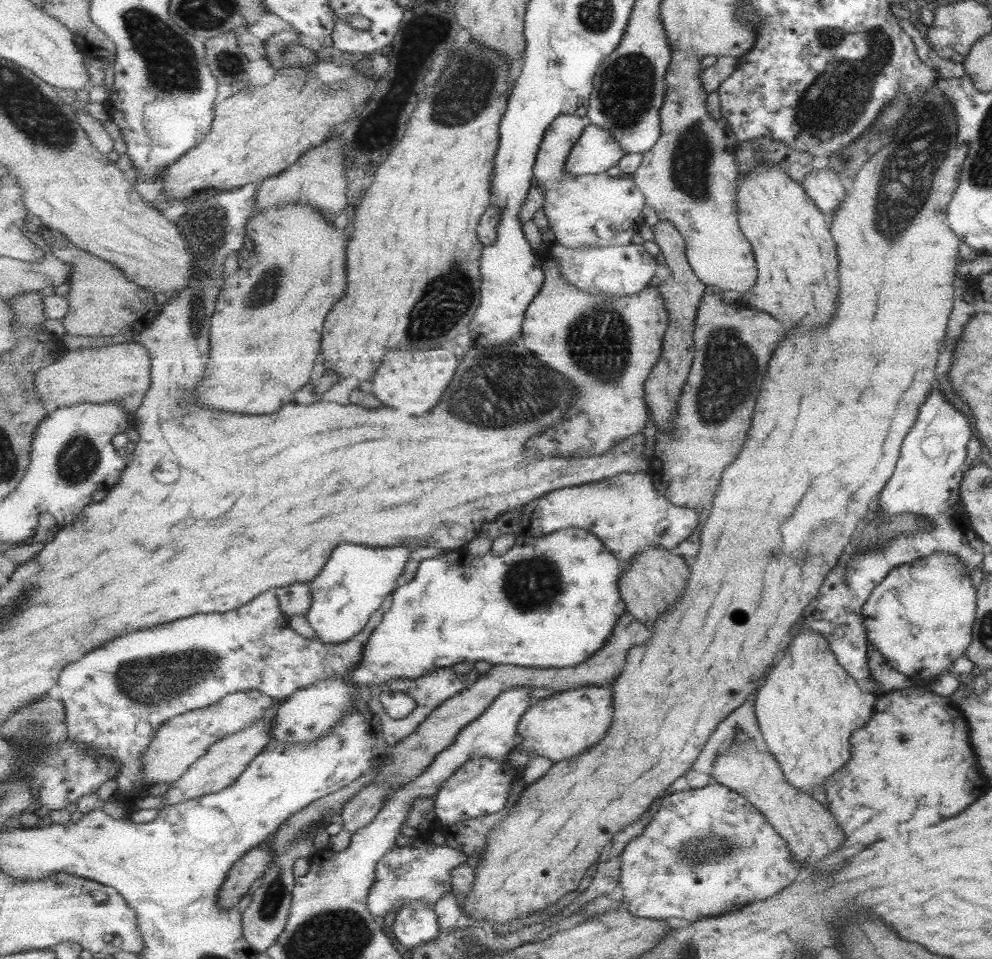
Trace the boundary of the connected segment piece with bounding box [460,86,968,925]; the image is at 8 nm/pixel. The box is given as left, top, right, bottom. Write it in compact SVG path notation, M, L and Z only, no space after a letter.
M932 86L925 89L922 99L913 99L913 106L919 112L907 112L905 118L898 122L899 128L891 144L881 148L870 156L863 166L855 173L851 190L844 190L843 199L834 214L828 219L829 232L839 260L839 296L835 302L835 318L821 328L821 332L805 332L803 326L791 327L790 332L778 343L771 353L767 363L765 376L760 384L755 400L755 415L747 440L739 451L737 459L722 472L718 491L715 493L710 514L702 523L701 546L698 554L689 562L691 578L685 594L678 602L664 612L655 622L653 636L645 644L630 649L627 655L626 667L622 676L616 679L614 690L614 715L611 728L606 737L595 746L574 759L555 763L546 776L526 787L515 808L488 832L487 852L479 860L476 869L477 880L473 890L464 897L460 896L462 910L475 922L488 920L507 924L520 919L523 915L542 915L548 907L559 903L567 894L574 892L585 879L587 871L596 864L605 850L611 844L613 836L637 822L657 801L665 797L670 786L691 768L691 762L703 750L709 734L733 709L749 700L750 696L762 684L765 672L773 665L782 650L782 644L788 638L788 632L802 615L803 609L815 598L816 592L823 582L825 575L844 556L851 538L856 535L860 524L870 514L870 505L875 501L884 484L889 480L897 463L900 444L915 423L919 406L923 405L926 396L933 388L934 370L938 348L945 338L945 324L951 312L953 278L955 262L957 262L957 245L960 239L951 232L945 222L947 203L953 197L957 188L959 166L966 156L965 144L957 144L955 138L955 115L950 102L944 94Z

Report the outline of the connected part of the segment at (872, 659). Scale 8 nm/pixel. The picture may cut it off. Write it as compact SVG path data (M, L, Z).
M867 644L866 661L870 677L876 680L878 686L878 690L876 690L877 694L916 685L916 682L913 682L910 678L892 670L892 668L886 664L881 654L871 645Z

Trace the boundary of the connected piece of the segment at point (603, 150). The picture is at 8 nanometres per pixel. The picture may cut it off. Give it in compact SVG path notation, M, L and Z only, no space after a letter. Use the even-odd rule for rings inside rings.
M591 123L584 128L564 169L572 175L605 173L617 166L627 153L611 132Z

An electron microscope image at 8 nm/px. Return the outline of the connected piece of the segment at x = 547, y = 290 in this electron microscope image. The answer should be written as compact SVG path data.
M545 257L542 269L546 279L542 291L526 310L522 328L522 343L537 354L549 368L567 376L575 388L575 408L567 412L559 424L547 428L543 436L531 440L531 452L543 456L597 456L609 452L633 434L643 433L651 413L646 404L646 382L656 368L663 350L663 337L670 324L666 300L656 286L646 287L633 296L618 297L605 293L589 294L579 290L561 272L555 257Z

